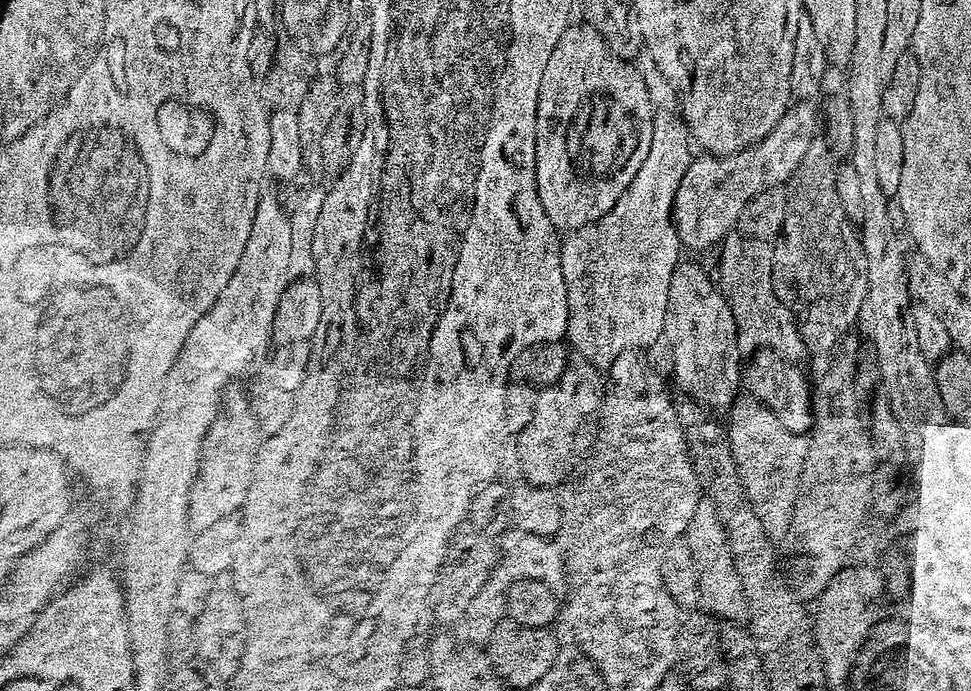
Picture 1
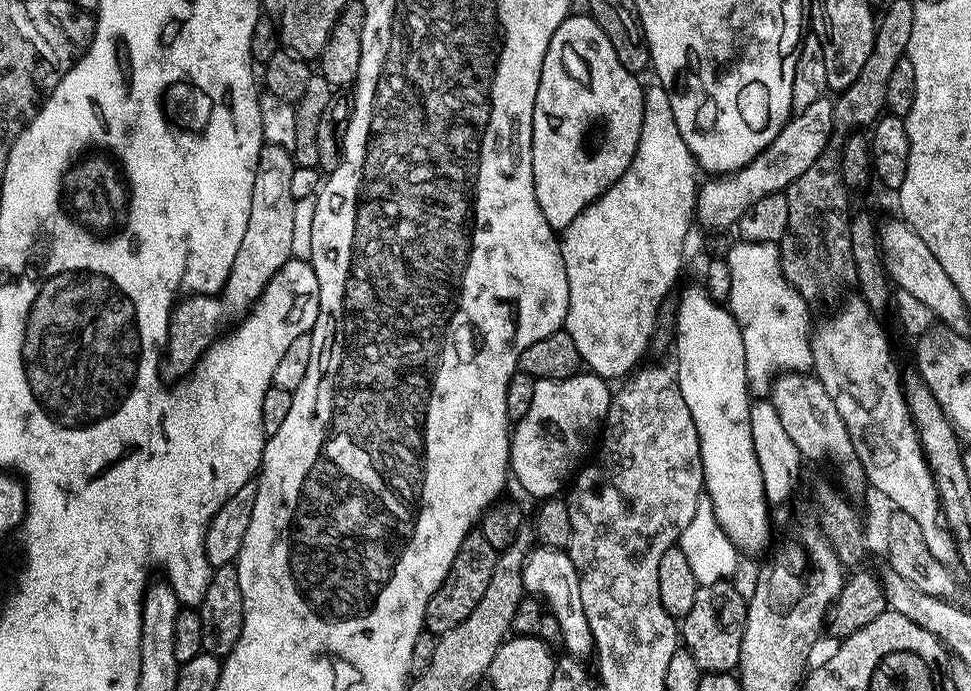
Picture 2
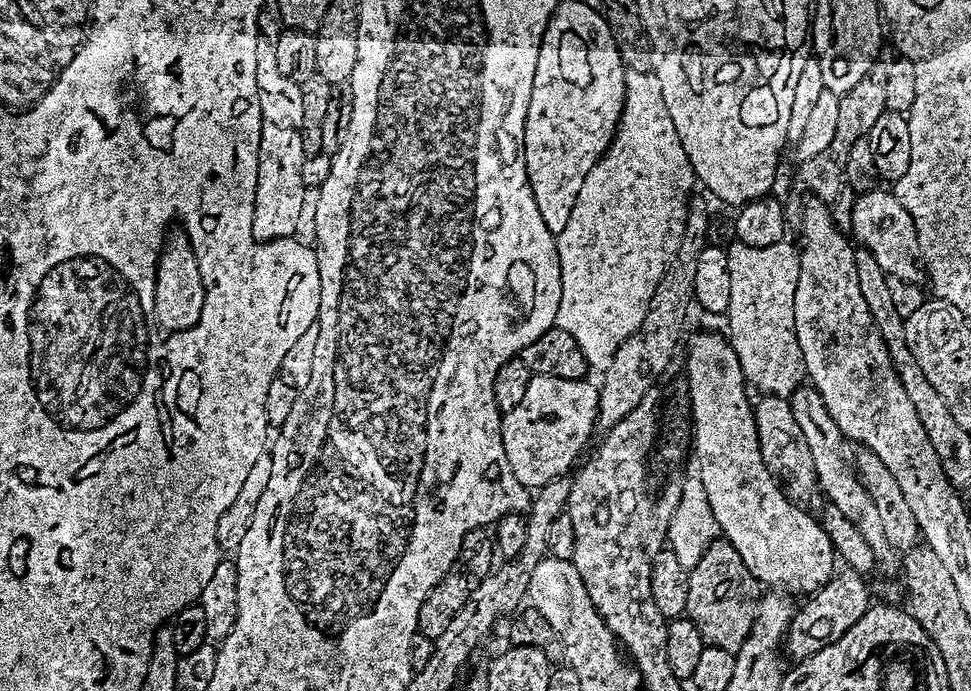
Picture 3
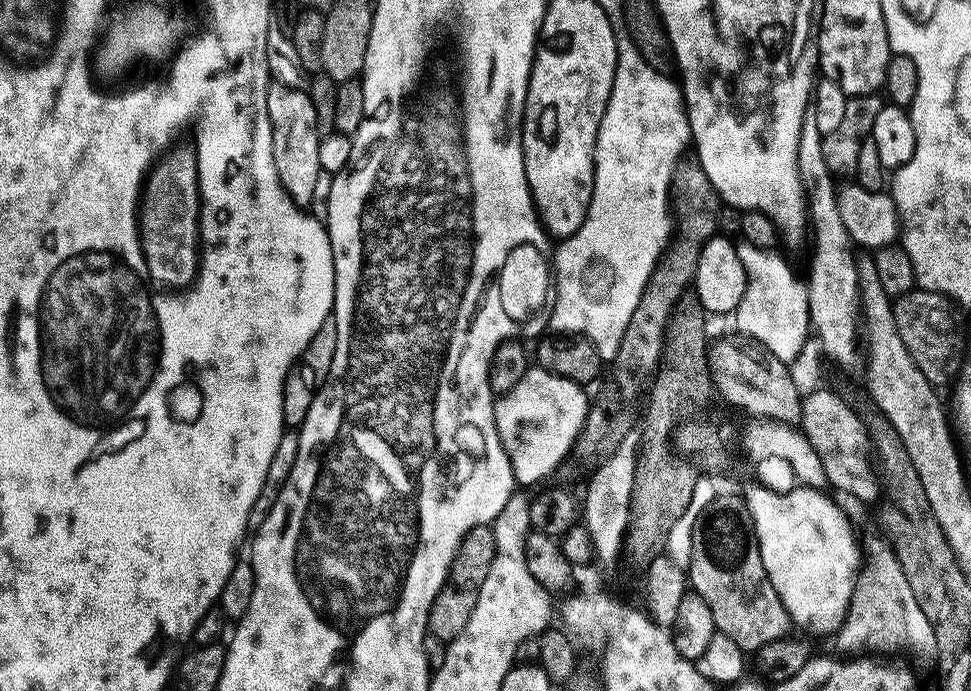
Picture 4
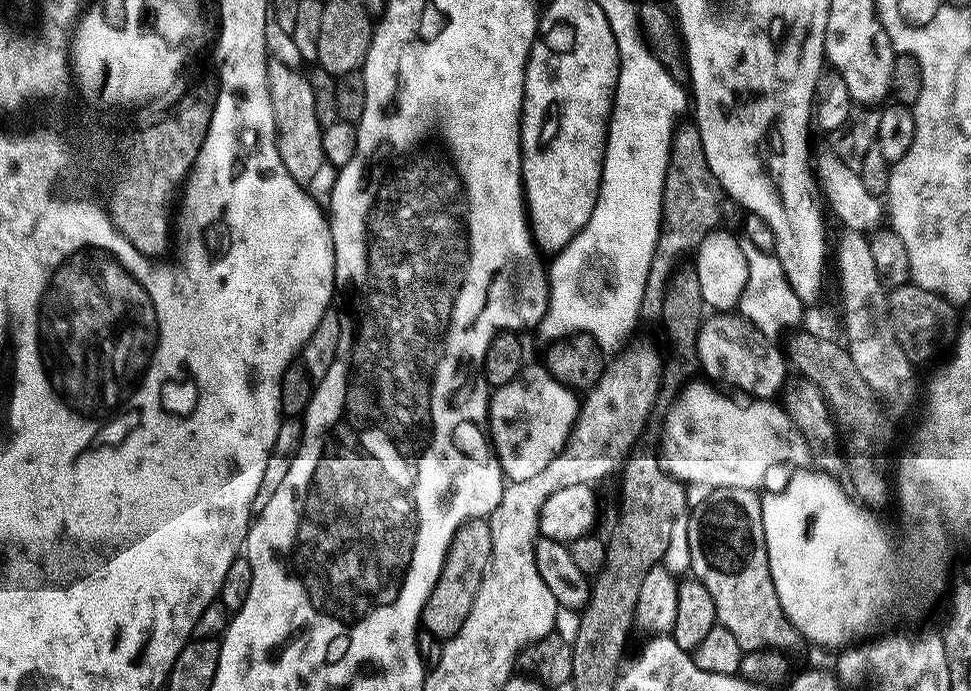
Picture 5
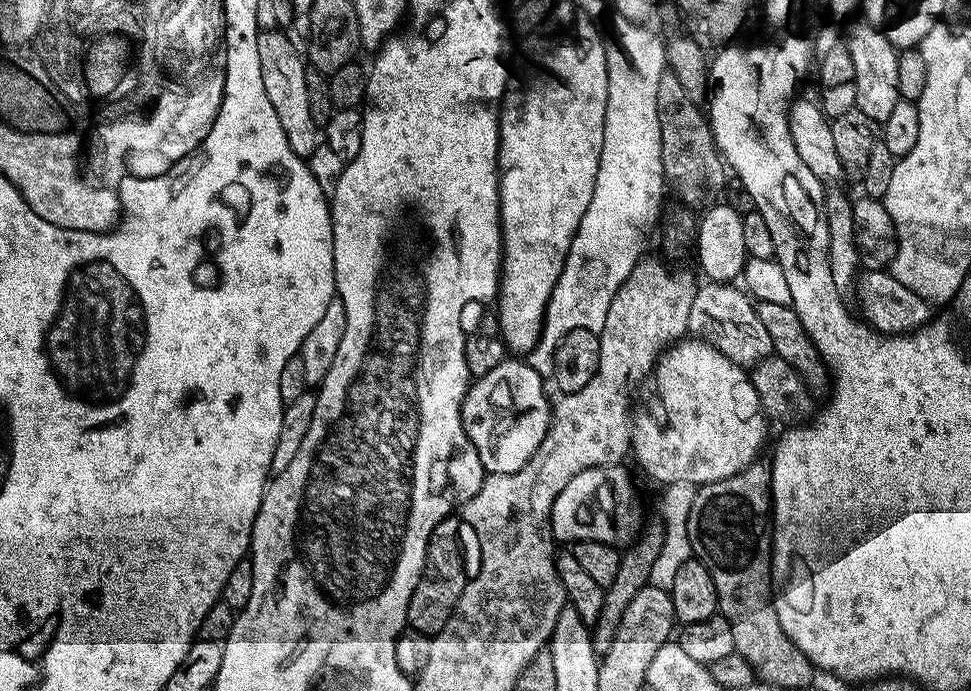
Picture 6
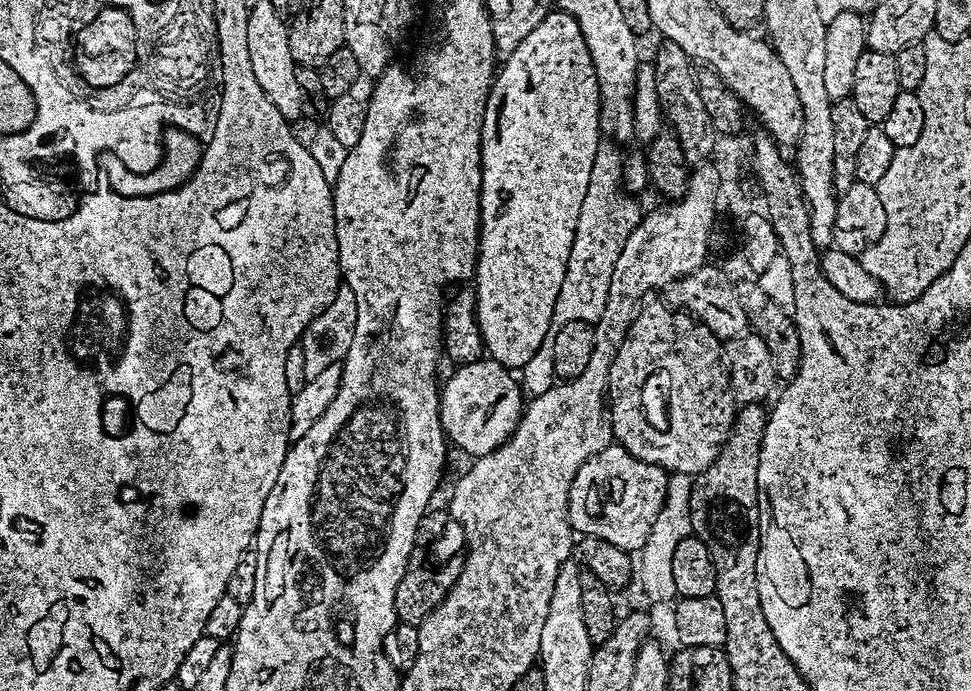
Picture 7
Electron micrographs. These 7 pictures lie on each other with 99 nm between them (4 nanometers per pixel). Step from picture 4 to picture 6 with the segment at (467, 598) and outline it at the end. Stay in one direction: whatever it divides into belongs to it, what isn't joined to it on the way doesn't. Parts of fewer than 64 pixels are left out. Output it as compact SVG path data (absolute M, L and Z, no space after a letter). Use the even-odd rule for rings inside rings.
M455 515L448 516L436 524L428 543L424 572L420 575L418 586L410 598L407 627L429 638L444 629L470 579L470 572L464 569L464 552L460 549L460 528L462 529L461 521Z

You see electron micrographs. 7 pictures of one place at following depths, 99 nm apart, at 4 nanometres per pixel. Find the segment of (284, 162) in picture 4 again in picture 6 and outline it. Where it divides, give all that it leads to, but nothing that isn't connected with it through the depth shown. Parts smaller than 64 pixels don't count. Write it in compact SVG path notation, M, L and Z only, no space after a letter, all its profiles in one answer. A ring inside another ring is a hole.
M280 30L261 31L258 38L258 62L262 66L262 86L266 86L266 98L270 98L270 106L274 106L274 114L278 114L278 122L282 122L282 134L286 134L286 142L290 142L290 150L296 156L311 156L318 147L316 132L318 125L310 114L310 94L306 94L306 64L296 53L296 48L283 36Z

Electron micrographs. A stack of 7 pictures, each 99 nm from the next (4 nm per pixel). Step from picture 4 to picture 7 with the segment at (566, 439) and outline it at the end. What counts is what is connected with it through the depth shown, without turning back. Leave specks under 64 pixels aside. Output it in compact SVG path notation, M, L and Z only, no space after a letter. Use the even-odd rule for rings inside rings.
M481 358L475 360L474 362L470 362L469 364L459 365L459 367L455 369L455 371L456 373L454 373L448 381L443 381L440 390L440 425L444 428L445 437L447 437L447 439L451 441L451 443L455 445L455 447L457 444L457 446L460 447L466 455L468 455L468 458L485 456L486 454L490 454L494 449L500 447L500 445L503 444L509 436L511 436L512 431L516 429L517 424L520 423L521 415L526 407L525 393L522 391L521 385L518 383L517 377L515 380L515 378L512 377L515 375L513 375L513 373L509 371L509 369L503 368L503 366L501 366L499 362L491 358Z

